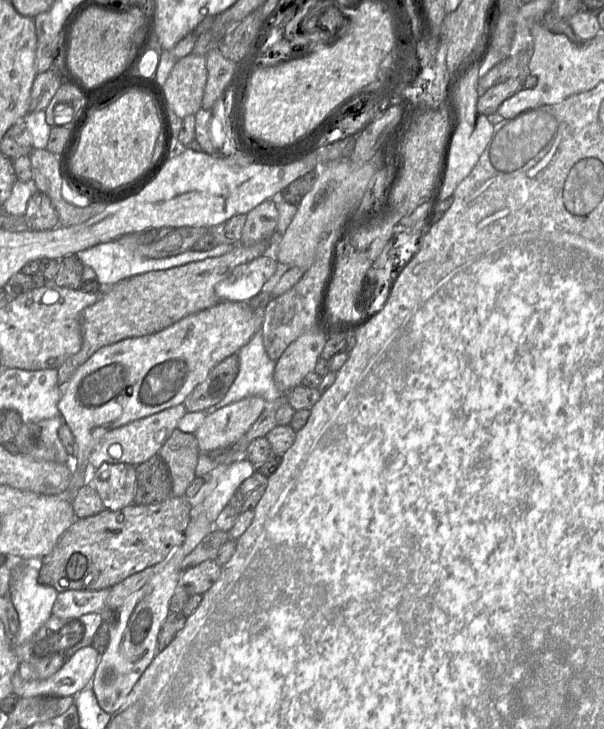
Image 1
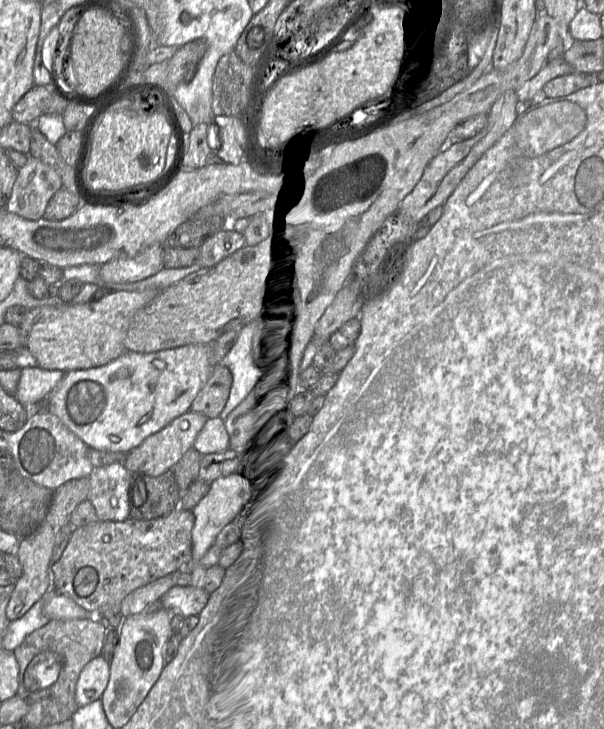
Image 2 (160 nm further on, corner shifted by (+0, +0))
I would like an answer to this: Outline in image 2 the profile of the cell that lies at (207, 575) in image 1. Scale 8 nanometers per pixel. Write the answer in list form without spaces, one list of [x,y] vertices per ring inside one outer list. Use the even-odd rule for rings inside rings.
[[[176,585],[159,602],[171,614],[179,614],[186,618],[200,614],[209,597],[210,592],[202,592],[190,585]]]

